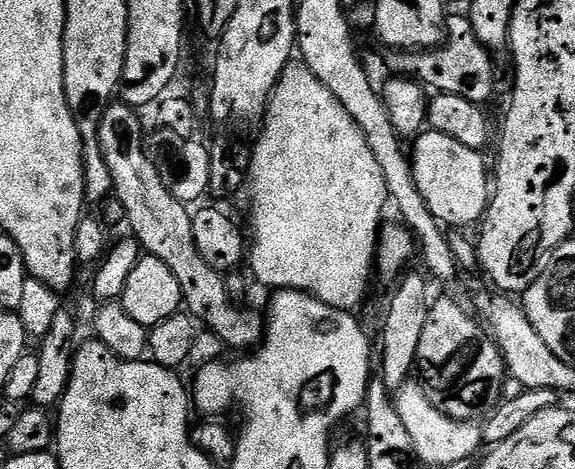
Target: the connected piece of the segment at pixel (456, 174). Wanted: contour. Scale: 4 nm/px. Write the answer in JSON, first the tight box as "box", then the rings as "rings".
{"box":[412,129,492,228],"rings":[[[431,129],[413,139],[412,146],[416,188],[420,188],[420,196],[424,196],[424,204],[428,204],[432,216],[436,216],[446,228],[466,228],[462,226],[481,223],[492,193],[488,162],[486,166],[483,155],[472,148],[464,148],[460,140],[452,140],[452,136]]]}

